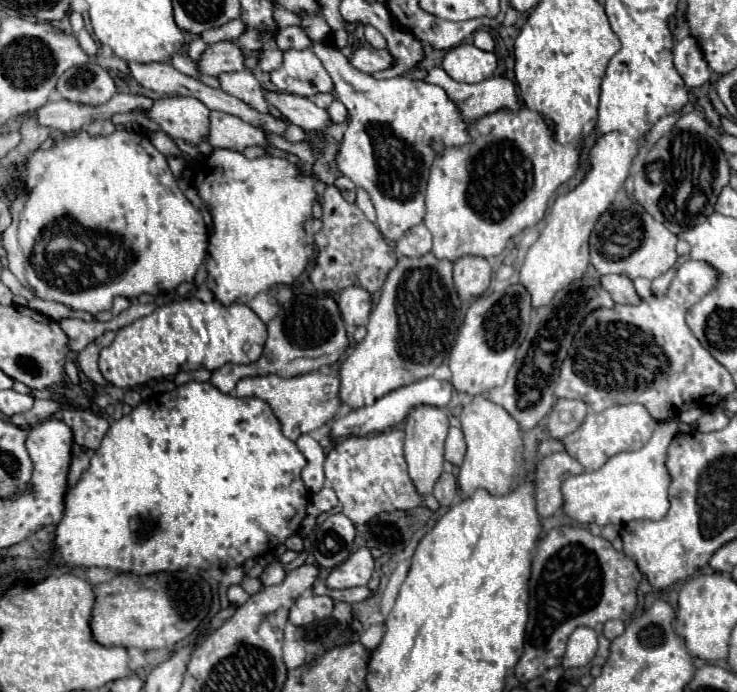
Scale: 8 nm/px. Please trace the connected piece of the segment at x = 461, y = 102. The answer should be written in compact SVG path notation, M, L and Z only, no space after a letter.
M443 68L427 70L425 82L441 86L449 100L457 106L463 120L477 120L489 112L497 112L501 108L517 110L519 100L515 94L515 84L503 76L483 80L481 84L459 84Z

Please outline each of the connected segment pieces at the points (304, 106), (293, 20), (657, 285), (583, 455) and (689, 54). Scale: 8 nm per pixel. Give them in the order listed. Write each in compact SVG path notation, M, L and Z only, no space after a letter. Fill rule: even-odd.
M265 92L265 98L269 104L273 104L291 124L303 128L303 130L321 130L331 126L331 118L327 110L315 106L305 96L293 96L293 94L277 94L277 92Z
M273 4L273 20L277 22L279 28L287 28L287 26L299 26L301 18L295 12L285 10L281 4Z
M671 270L669 274L665 274L665 276L661 276L661 278L655 278L655 280L653 280L653 286L651 286L653 294L665 294L667 286L671 284L671 278L673 278L673 274L675 274L675 270ZM659 290L661 290L661 292L659 292Z
M641 404L613 406L613 408L607 408L605 412L591 412L585 418L585 424L581 424L581 428L577 428L577 432L569 434L563 440L563 444L565 444L567 454L573 456L575 460L579 460L585 466L585 470L597 470L611 456L615 456L619 452L631 452L631 450L643 448L649 442L655 426L657 426L657 422L649 416L645 406L641 406Z
M685 36L683 40L679 40L673 50L673 56L675 68L689 88L697 88L709 82L711 70L695 36Z

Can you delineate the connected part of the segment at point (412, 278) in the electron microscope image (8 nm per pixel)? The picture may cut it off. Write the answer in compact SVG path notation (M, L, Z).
M431 252L421 258L399 256L371 312L367 336L341 366L341 400L361 408L401 386L431 376L447 360L459 324L461 300L453 286L453 262L439 260Z

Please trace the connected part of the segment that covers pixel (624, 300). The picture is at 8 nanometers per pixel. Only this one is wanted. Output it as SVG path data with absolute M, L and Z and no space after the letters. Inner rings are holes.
M609 274L601 278L601 284L605 284L605 290L613 296L617 304L639 304L641 302L641 298L635 292L633 282L627 276Z

